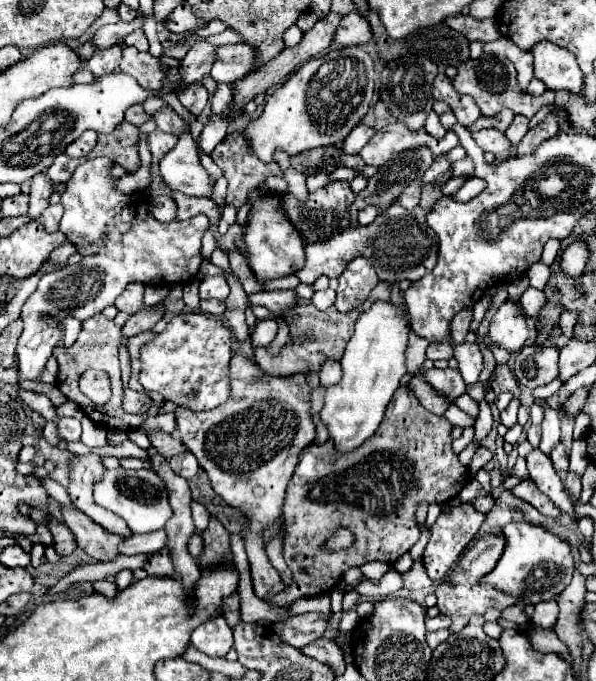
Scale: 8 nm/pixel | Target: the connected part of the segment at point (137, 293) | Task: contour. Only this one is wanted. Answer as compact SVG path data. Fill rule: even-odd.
M128 284L126 290L116 298L114 306L120 310L120 312L126 312L128 316L136 314L138 310L142 310L144 302L142 302L142 294L144 294L144 284Z

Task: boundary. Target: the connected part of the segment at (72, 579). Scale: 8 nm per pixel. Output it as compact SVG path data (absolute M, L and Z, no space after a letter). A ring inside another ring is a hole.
M120 554L118 558L110 560L110 562L94 562L94 564L84 564L84 566L78 566L76 570L72 570L70 574L66 574L56 586L52 586L48 592L50 594L58 594L62 590L66 590L68 586L72 584L78 584L78 582L96 582L96 580L104 580L104 578L110 578L114 574L118 574L120 570L124 568L142 568L142 564L146 564L150 558L150 554L136 554L136 556L124 556Z

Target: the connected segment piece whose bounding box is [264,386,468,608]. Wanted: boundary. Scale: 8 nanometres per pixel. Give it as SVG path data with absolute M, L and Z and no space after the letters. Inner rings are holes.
M400 386L380 428L360 448L336 454L330 440L322 446L308 446L316 458L318 476L306 480L294 474L282 506L284 560L292 570L292 584L264 602L284 608L298 598L326 594L350 566L370 560L394 564L406 554L422 534L416 522L418 504L444 504L466 486L468 466L452 452L450 428L446 418L424 408L408 386ZM338 528L348 528L354 534L354 544L328 552L326 542Z

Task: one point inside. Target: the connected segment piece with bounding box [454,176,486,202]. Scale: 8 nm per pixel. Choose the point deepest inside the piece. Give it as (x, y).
(473, 187)

